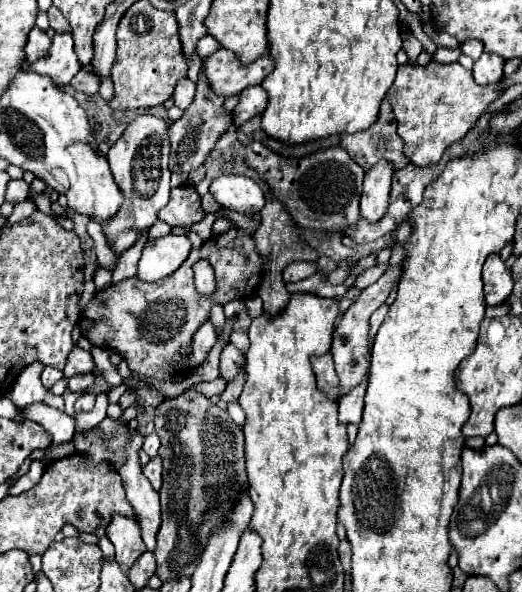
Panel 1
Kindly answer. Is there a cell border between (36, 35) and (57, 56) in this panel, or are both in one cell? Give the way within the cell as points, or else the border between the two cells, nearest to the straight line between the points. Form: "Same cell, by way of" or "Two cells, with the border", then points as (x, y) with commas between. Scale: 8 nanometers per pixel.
Two cells, with the border (26, 65), (31, 65), (33, 62), (39, 61), (40, 59), (42, 59), (42, 57), (45, 57), (48, 54), (51, 45), (51, 39)

